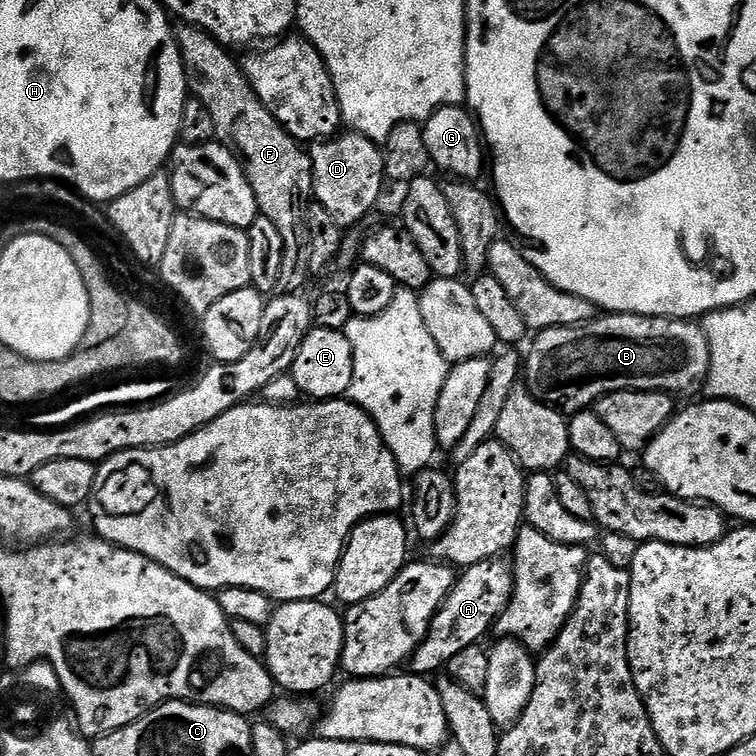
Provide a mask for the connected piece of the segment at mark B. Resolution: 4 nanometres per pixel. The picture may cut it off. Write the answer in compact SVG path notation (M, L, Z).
M617 312L615 314L600 314L596 319L589 320L586 324L575 324L569 328L541 328L531 337L532 349L522 364L522 376L526 387L534 398L543 404L550 404L560 412L571 414L591 409L598 398L611 392L696 392L705 387L708 371L710 370L710 342L706 338L703 327L692 320L675 320L673 316L635 316L633 312Z

